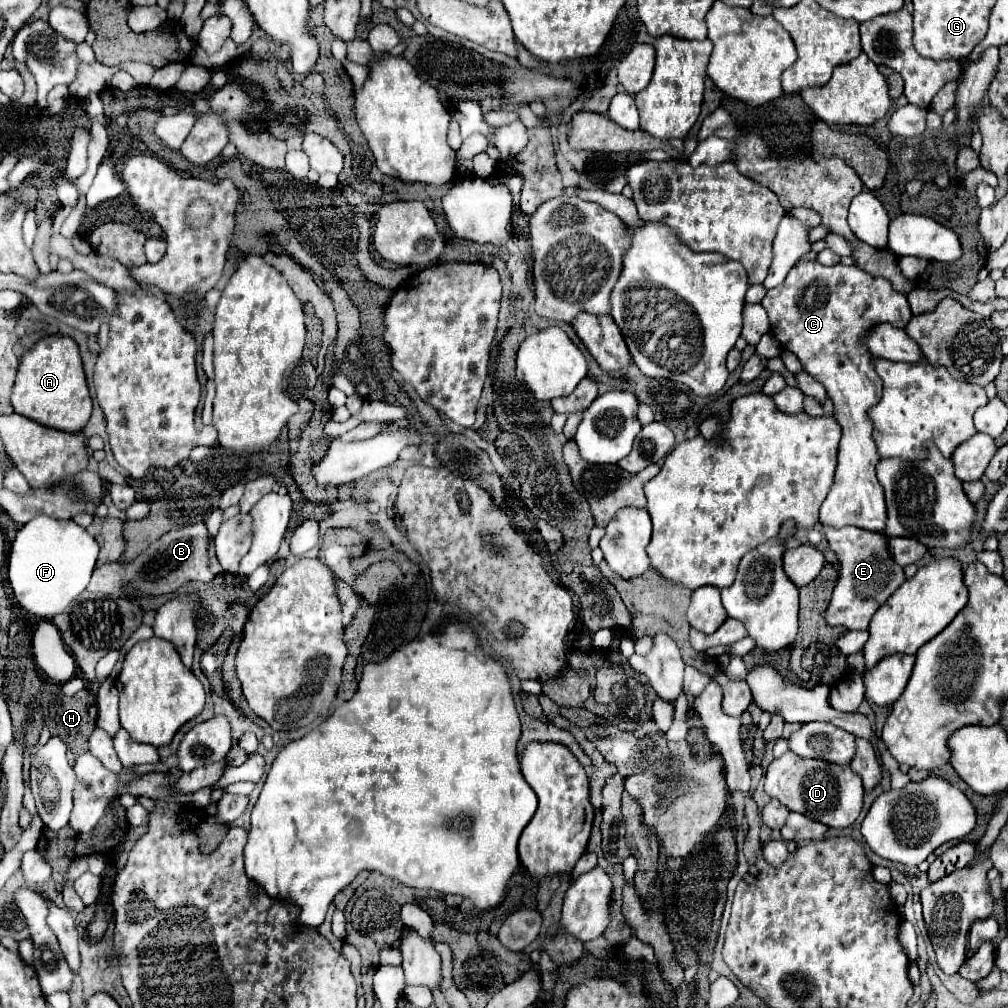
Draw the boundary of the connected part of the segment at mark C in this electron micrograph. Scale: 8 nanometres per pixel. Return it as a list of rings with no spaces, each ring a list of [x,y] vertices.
[[[804,261],[804,263],[798,263],[792,267],[792,271],[788,273],[788,277],[782,285],[778,285],[776,289],[770,289],[766,293],[766,297],[762,299],[762,305],[768,311],[768,317],[772,323],[772,333],[780,341],[782,349],[792,351],[800,359],[804,369],[826,387],[830,399],[834,401],[836,419],[842,427],[836,481],[832,485],[832,491],[828,493],[828,497],[824,499],[822,507],[820,507],[820,525],[834,527],[834,529],[854,525],[860,529],[884,533],[886,505],[884,505],[882,485],[878,483],[878,477],[876,477],[876,463],[880,461],[880,457],[878,457],[876,445],[872,441],[872,423],[866,417],[866,411],[872,405],[876,405],[876,401],[880,401],[882,381],[870,363],[872,355],[864,349],[864,345],[860,345],[860,337],[878,323],[890,323],[894,327],[904,329],[912,317],[906,295],[902,295],[900,291],[894,291],[890,281],[876,279],[854,265],[848,267],[848,265],[838,263],[832,267],[824,267],[818,261]]]

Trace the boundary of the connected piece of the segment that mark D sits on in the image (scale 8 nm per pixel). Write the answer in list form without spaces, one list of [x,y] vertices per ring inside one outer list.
[[[786,751],[782,757],[774,759],[766,769],[766,783],[764,791],[778,799],[788,809],[806,815],[818,823],[824,823],[832,829],[846,829],[850,827],[860,809],[862,809],[862,781],[850,767],[840,767],[834,763],[826,763],[820,759],[806,759],[796,757],[796,753]]]

